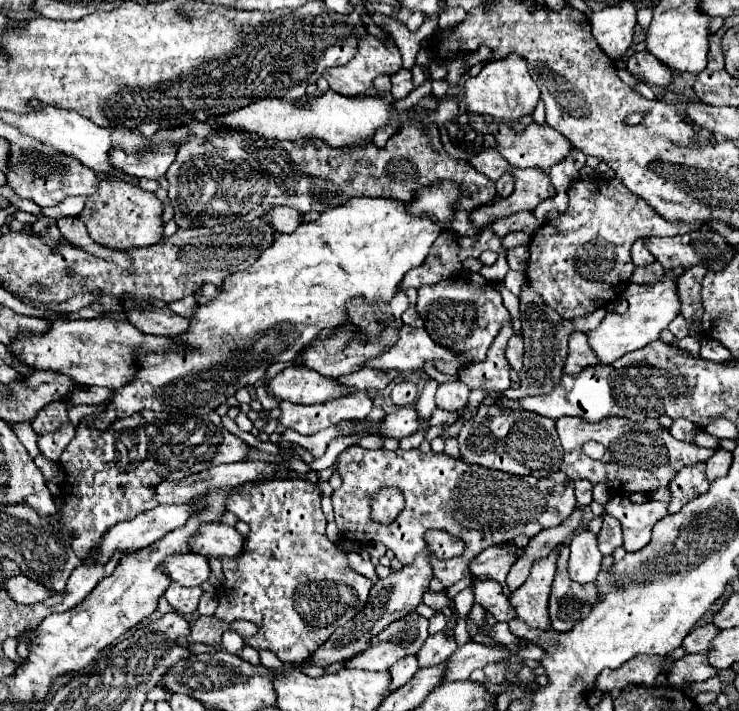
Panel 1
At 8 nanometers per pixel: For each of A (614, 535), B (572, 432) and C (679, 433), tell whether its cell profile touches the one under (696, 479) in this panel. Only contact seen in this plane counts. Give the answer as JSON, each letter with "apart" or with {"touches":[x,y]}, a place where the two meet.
{"A":"apart","B":{"touches":[681,468]},"C":"apart"}

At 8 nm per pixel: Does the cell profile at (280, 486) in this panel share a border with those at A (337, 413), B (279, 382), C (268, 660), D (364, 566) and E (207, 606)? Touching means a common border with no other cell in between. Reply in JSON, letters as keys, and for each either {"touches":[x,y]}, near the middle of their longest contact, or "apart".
{"A":"apart","B":"apart","C":{"touches":[275,655]},"D":{"touches":[357,571]},"E":{"touches":[217,603]}}

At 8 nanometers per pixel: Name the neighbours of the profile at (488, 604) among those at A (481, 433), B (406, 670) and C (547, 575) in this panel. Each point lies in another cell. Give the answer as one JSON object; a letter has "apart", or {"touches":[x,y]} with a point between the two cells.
{"A":"apart","B":"apart","C":{"touches":[512,606]}}

